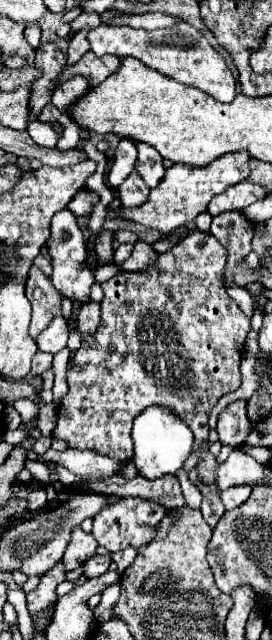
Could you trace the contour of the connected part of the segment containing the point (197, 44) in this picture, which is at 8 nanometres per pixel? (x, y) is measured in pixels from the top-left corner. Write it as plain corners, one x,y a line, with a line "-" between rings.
177,21
171,27
155,29
155,31
133,29
127,25
99,25
89,31
87,39
91,43
91,51
97,57
103,57
107,53
117,57
135,57
145,65
155,67
163,75
177,79
179,83
197,87
203,93
209,93
213,95
213,99
223,103
231,103
237,95
235,77
227,67
225,59
209,45
209,41
201,35
201,31
197,31
193,25
185,21

